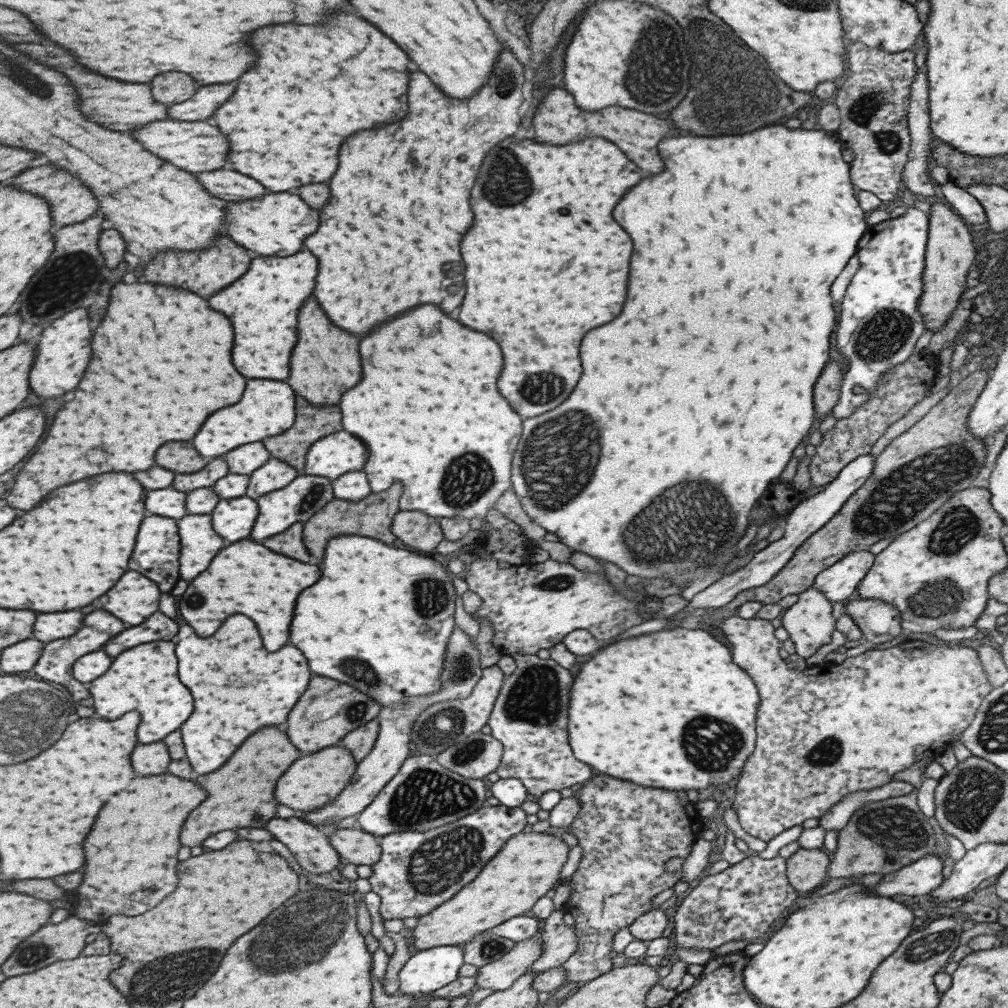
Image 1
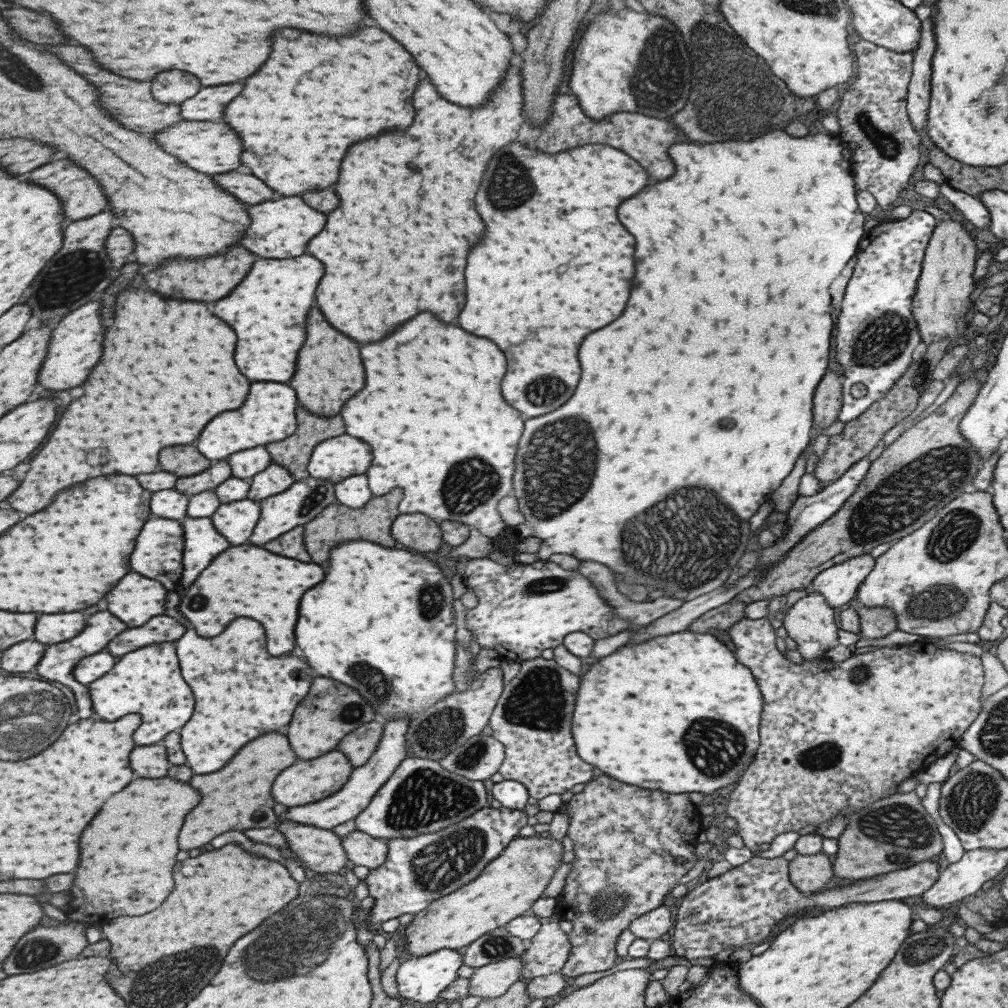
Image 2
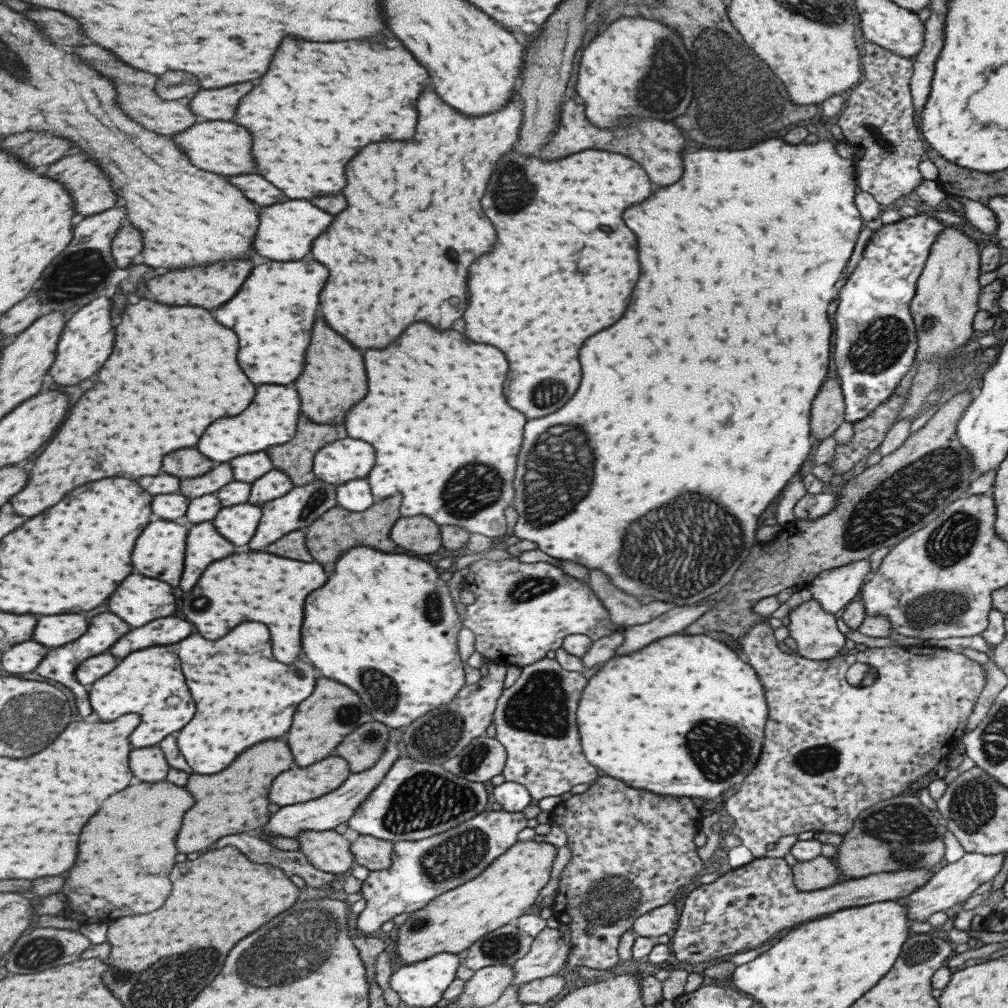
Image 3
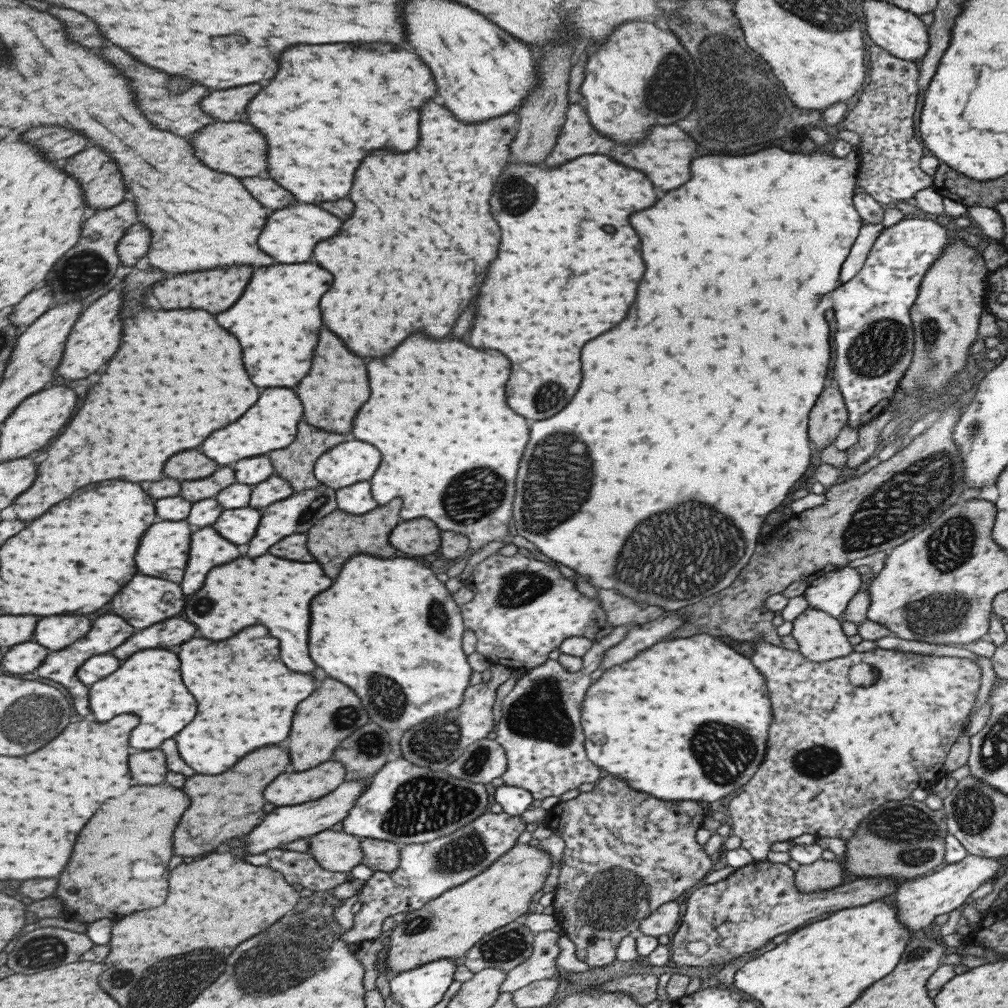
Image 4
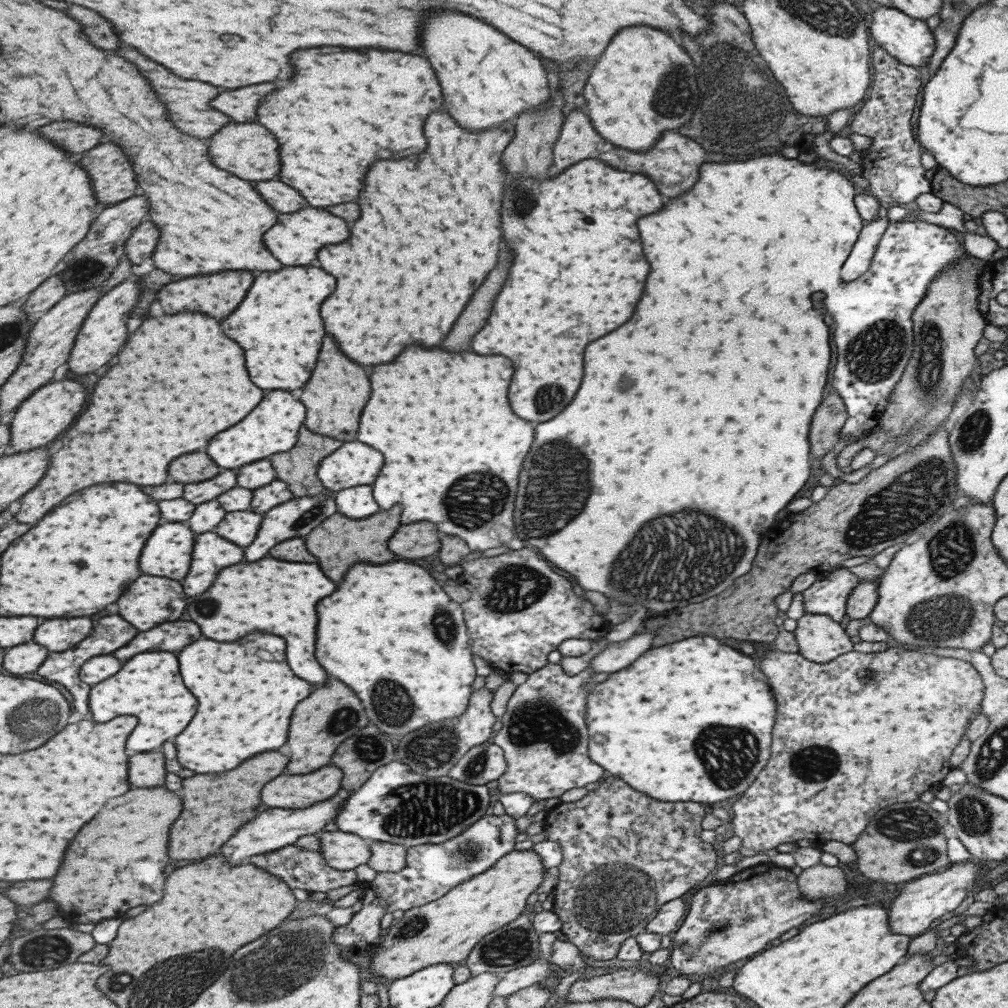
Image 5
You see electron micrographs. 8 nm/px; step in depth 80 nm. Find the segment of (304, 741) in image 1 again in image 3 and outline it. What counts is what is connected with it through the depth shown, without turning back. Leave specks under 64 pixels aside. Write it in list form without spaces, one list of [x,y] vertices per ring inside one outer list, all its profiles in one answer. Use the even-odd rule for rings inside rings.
[[[319,678],[315,682],[313,692],[297,706],[297,712],[293,714],[293,724],[289,728],[289,734],[285,734],[285,740],[287,740],[287,746],[291,748],[295,764],[309,766],[317,760],[327,758],[344,736],[361,726],[363,722],[370,721],[372,718],[367,708],[361,704],[359,696],[355,696],[343,684],[337,684],[327,678]]]

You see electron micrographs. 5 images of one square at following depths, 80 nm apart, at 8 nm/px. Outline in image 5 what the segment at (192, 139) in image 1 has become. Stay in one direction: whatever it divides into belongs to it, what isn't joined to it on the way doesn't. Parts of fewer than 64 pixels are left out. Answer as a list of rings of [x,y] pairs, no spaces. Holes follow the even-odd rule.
[[[229,122],[225,128],[220,128],[214,135],[205,139],[209,158],[215,167],[235,174],[243,180],[273,180],[279,172],[277,158],[277,142],[263,126],[259,124],[235,124]]]

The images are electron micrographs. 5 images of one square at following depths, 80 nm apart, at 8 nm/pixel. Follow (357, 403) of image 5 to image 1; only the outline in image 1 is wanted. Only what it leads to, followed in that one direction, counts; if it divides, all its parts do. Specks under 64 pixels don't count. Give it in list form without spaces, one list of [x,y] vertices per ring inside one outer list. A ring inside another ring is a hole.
[[[307,298],[297,314],[297,344],[293,346],[289,360],[289,378],[287,384],[294,394],[302,396],[307,403],[315,407],[337,404],[341,392],[359,382],[359,354],[357,354],[357,336],[335,328],[327,316],[321,312],[319,304],[313,298]],[[323,362],[341,362],[341,364],[323,364]]]

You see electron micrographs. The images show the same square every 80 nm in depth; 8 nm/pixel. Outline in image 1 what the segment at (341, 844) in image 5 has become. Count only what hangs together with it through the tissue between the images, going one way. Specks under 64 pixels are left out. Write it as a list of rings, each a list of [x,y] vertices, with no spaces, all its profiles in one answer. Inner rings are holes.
[[[273,818],[265,822],[265,830],[279,840],[287,850],[293,855],[300,868],[307,870],[311,874],[323,874],[333,870],[339,864],[339,855],[335,848],[329,844],[326,829],[319,831],[317,827],[297,818]]]

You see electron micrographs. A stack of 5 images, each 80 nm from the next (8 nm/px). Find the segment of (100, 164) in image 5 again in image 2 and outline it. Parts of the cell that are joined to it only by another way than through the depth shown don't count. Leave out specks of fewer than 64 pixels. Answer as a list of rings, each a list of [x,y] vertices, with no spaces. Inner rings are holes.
[[[56,160],[42,164],[39,168],[31,170],[27,174],[26,180],[27,183],[39,185],[39,187],[43,187],[43,189],[57,196],[64,219],[76,221],[100,213],[109,202],[105,199],[105,195],[103,195],[103,191],[97,181],[93,180],[87,172],[83,172],[81,168],[73,166],[73,164],[70,160]]]

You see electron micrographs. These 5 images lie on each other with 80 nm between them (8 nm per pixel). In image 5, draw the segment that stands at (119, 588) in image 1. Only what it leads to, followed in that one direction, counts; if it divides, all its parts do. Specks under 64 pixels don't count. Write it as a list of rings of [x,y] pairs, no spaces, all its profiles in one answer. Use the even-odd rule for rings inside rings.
[[[141,574],[137,580],[133,580],[127,590],[117,598],[117,614],[129,622],[131,626],[135,626],[137,630],[149,630],[161,622],[167,620],[177,620],[179,614],[185,610],[185,594],[179,586],[179,582],[167,580],[167,578],[157,578],[157,576],[147,576]]]

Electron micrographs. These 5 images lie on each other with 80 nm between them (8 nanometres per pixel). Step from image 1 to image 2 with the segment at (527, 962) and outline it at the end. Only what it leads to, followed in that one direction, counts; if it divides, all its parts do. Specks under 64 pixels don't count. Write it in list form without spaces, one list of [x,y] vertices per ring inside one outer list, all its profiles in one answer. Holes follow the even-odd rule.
[[[521,954],[519,957],[515,955],[474,969],[473,974],[468,978],[467,996],[480,996],[486,999],[502,995],[511,984],[520,978],[523,965]]]

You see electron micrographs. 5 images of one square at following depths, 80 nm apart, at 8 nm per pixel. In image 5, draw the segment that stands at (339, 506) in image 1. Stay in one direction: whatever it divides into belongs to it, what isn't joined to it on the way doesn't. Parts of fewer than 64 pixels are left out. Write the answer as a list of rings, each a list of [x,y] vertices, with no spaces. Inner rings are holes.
[[[395,504],[395,508],[391,508],[389,512],[379,510],[360,519],[352,519],[335,512],[321,520],[311,532],[307,533],[305,540],[307,552],[317,558],[321,572],[325,572],[325,576],[329,576],[329,580],[333,582],[341,582],[341,574],[345,574],[345,570],[353,562],[371,562],[371,564],[389,562],[395,558],[395,554],[387,550],[387,540],[399,526],[399,512],[401,512],[399,504]]]

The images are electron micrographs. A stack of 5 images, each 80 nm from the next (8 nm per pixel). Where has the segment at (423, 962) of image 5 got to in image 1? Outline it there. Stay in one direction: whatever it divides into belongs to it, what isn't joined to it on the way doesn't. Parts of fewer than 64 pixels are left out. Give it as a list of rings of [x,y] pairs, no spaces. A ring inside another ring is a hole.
[[[530,831],[510,836],[471,882],[461,887],[461,890],[458,890],[452,898],[443,904],[438,904],[429,914],[417,918],[417,926],[412,929],[413,946],[417,951],[438,946],[462,946],[489,928],[495,928],[512,916],[527,912],[538,898],[545,896],[545,892],[555,888],[559,871],[567,858],[569,848],[559,837],[547,833]]]

